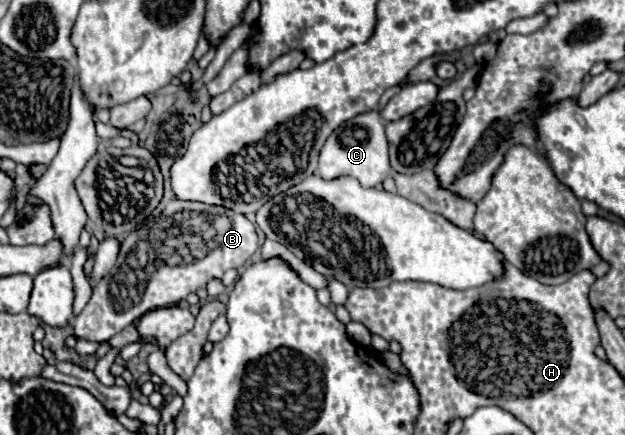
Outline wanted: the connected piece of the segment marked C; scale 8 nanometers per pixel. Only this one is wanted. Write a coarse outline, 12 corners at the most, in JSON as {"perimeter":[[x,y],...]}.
{"perimeter":[[378,112],[332,132],[318,176],[376,188],[390,174]]}

